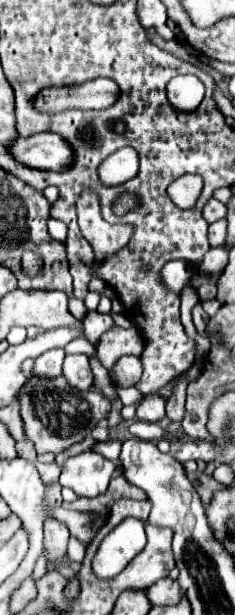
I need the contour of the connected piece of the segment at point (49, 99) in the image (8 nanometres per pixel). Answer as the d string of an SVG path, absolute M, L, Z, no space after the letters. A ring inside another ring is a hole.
M97 78L75 88L49 88L35 98L39 112L63 110L101 110L117 102L121 90L111 78Z

